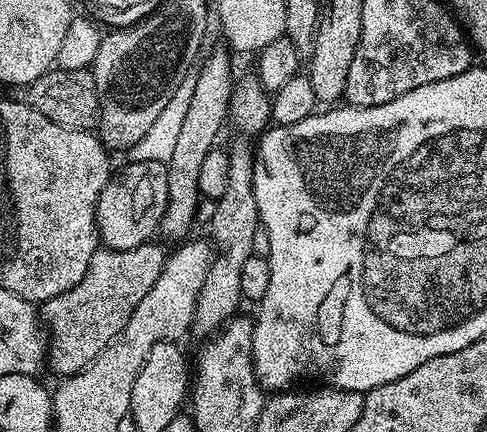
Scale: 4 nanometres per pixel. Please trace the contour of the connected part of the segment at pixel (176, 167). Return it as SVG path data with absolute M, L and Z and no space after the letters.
M226 50L223 51L213 52L204 63L202 60L198 64L199 76L194 76L193 79L193 101L189 101L185 109L185 121L181 121L181 129L175 138L173 157L166 163L169 197L163 219L159 222L159 231L164 235L164 240L183 241L192 234L191 226L195 223L195 214L199 211L199 203L201 204L201 196L197 189L197 173L201 173L201 160L204 159L205 153L209 153L211 148L216 146L218 139L215 138L218 137L223 123L225 127L229 119L233 90L230 59L232 56Z

